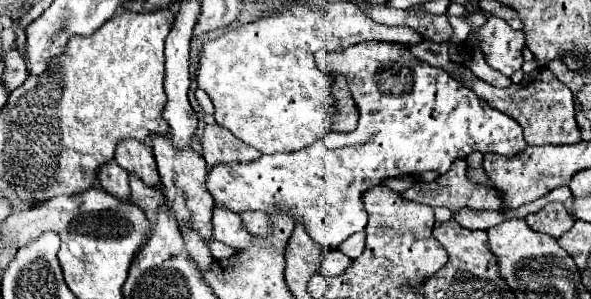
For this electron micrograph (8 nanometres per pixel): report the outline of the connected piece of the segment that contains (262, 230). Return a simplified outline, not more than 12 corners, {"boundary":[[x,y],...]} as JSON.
{"boundary":[[264,211],[242,213],[246,229],[268,235],[270,221]]}

